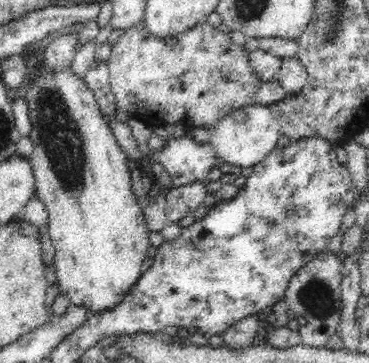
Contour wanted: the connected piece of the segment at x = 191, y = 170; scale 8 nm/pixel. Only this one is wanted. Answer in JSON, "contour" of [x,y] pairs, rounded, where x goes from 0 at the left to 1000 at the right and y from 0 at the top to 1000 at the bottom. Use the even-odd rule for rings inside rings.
{"contour":[[[512,375],[469,380],[447,388],[436,416],[415,416],[407,438],[436,449],[463,485],[463,510],[491,515],[539,499],[561,510],[566,496],[588,477],[596,446],[583,433],[577,402],[523,388]]]}

